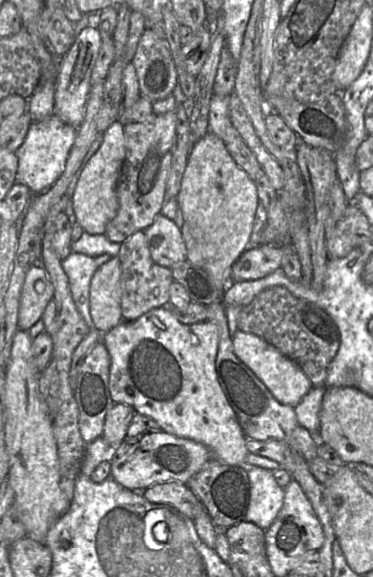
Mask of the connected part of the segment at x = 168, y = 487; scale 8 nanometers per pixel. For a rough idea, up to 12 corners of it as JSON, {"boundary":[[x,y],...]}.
{"boundary":[[154,484],[141,493],[192,520],[205,510],[189,486]]}

